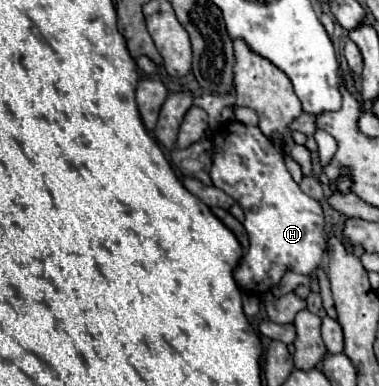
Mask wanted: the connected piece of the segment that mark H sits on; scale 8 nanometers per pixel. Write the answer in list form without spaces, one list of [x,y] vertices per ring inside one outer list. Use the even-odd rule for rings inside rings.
[[[239,121],[223,125],[213,137],[213,147],[211,181],[241,205],[245,213],[243,227],[249,235],[249,251],[233,271],[237,285],[243,291],[265,295],[279,285],[289,267],[301,275],[315,273],[325,253],[323,209],[293,181],[281,149],[259,127]]]

